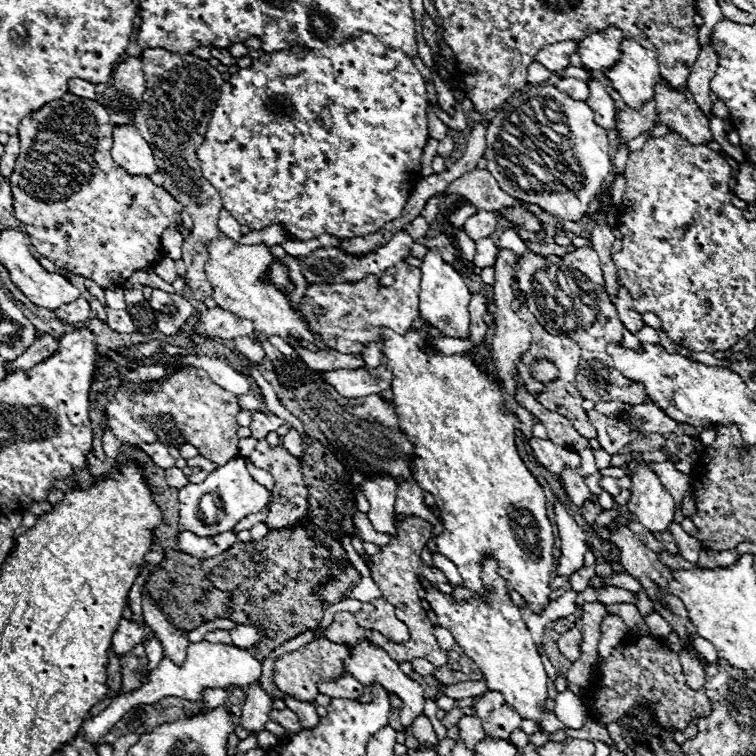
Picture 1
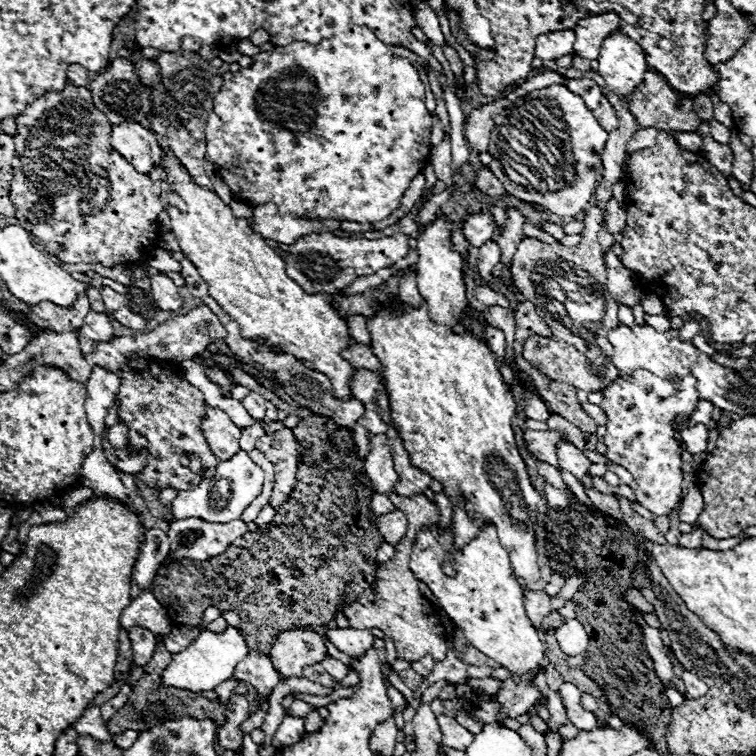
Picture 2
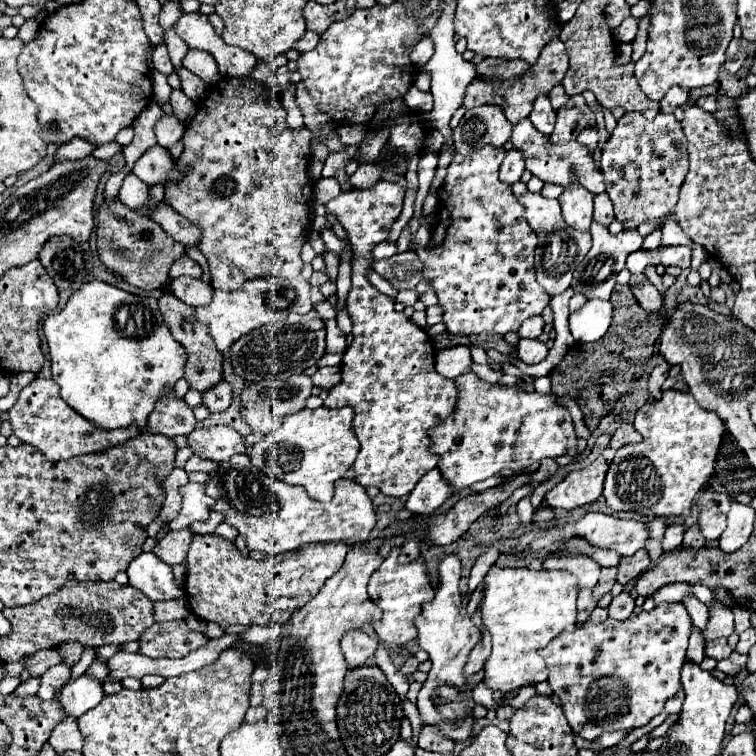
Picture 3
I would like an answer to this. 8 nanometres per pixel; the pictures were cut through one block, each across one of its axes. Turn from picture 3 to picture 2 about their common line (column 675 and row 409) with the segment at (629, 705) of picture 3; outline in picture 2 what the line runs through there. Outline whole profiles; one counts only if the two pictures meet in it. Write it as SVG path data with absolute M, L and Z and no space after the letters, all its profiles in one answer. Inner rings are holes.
M634 370L630 376L618 376L602 392L602 410L606 412L608 432L606 458L624 466L632 476L630 488L636 494L636 502L656 516L670 514L682 498L682 448L676 434L682 426L676 420L686 420L696 410L700 398L696 390L696 378L692 374L678 380L664 380L648 370Z

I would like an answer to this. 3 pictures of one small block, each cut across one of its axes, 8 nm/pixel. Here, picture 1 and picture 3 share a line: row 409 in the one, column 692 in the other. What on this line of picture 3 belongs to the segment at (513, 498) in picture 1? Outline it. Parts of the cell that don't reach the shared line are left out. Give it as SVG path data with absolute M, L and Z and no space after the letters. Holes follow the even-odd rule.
M664 390L660 400L646 402L634 416L642 442L616 450L604 480L606 506L642 516L688 516L700 488L714 474L714 460L724 434L716 412L700 408L690 392Z

